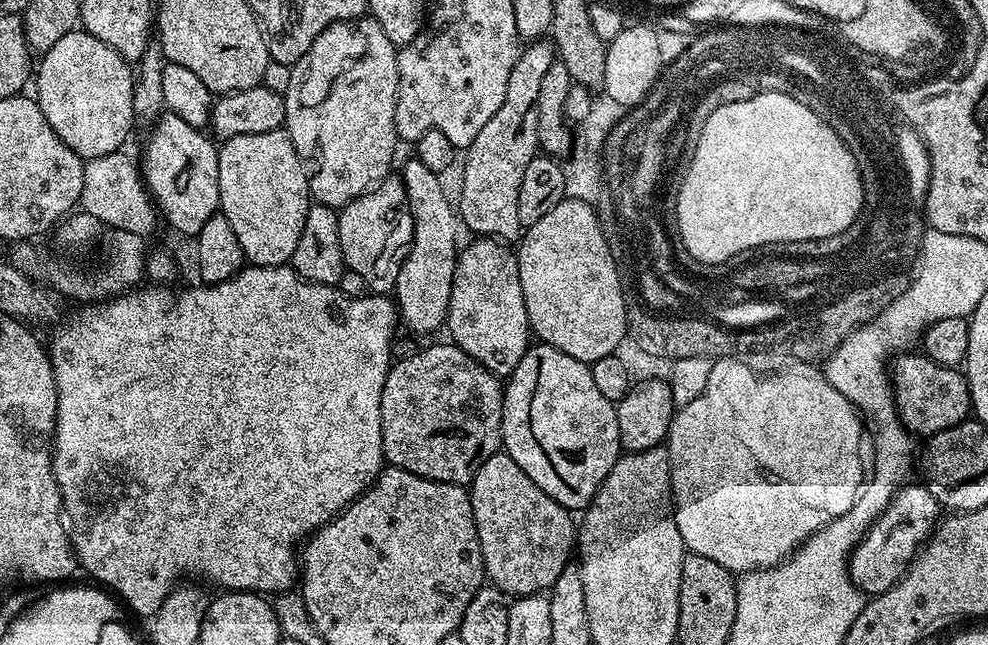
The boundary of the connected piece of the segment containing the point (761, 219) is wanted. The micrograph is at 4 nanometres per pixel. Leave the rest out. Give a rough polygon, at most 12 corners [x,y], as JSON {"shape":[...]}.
{"shape":[[781,92],[718,106],[676,199],[690,254],[824,239],[849,151]]}

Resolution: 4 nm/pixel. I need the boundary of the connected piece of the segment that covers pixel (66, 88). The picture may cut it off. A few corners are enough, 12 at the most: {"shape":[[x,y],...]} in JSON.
{"shape":[[73,30],[39,57],[34,99],[88,161],[134,129],[129,61]]}

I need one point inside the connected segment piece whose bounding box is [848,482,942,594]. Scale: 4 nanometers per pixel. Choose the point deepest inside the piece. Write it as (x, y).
(880, 560)

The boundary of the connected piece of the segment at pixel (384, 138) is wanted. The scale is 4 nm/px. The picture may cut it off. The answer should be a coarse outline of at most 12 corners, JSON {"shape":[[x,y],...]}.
{"shape":[[338,20],[283,92],[315,203],[393,171],[398,48]]}

